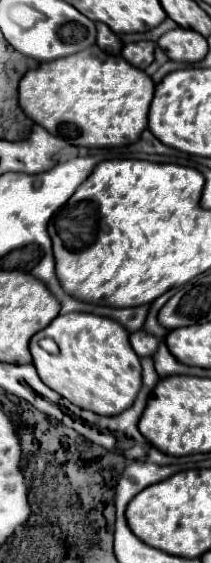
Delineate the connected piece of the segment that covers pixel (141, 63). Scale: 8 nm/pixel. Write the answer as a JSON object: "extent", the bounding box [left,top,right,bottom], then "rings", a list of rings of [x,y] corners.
{"extent":[122,41,154,69],"rings":[[[138,41],[138,43],[128,43],[122,47],[122,57],[130,61],[130,65],[138,69],[146,69],[154,61],[154,41]]]}

